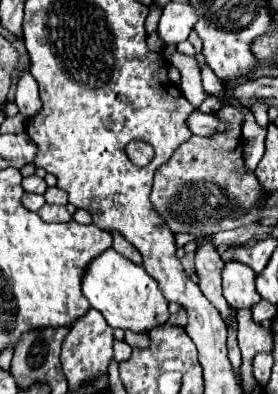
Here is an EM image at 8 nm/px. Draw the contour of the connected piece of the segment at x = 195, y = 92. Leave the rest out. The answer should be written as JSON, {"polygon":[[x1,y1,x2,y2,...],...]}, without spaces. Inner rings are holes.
{"polygon":[[169,56,169,64,181,72,181,94,199,108,201,102,207,98,201,86,201,70,193,56]]}

